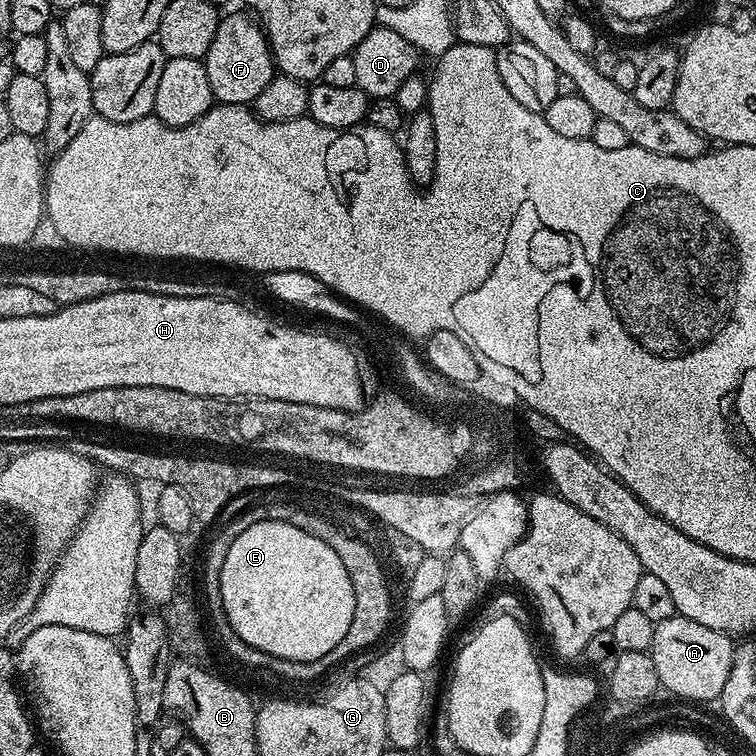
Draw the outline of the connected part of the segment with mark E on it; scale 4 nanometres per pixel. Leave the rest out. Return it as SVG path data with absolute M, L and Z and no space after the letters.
M283 518L256 520L253 524L245 523L243 527L242 534L238 534L238 538L235 538L226 553L220 576L221 602L234 634L250 647L264 651L267 657L277 655L278 658L290 658L295 662L310 662L329 653L345 637L354 618L354 586L350 586L350 578L346 574L346 566L342 566L342 558L338 558L336 551L326 542L322 542L322 538L310 534L305 528L288 524Z

